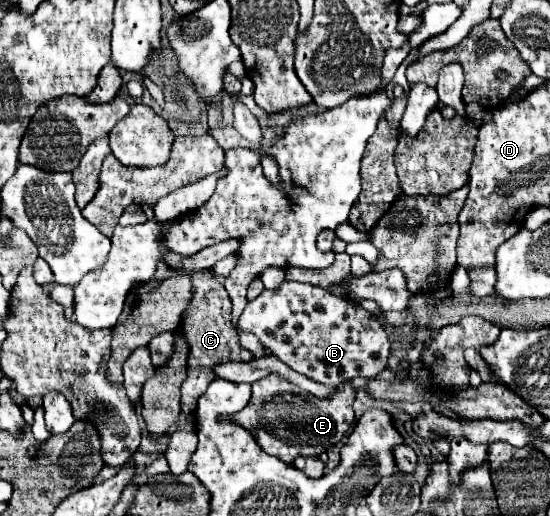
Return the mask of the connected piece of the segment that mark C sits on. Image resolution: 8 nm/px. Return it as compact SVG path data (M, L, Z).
M208 268L200 272L188 272L188 274L192 282L192 300L188 302L186 312L182 314L182 334L188 340L190 352L187 359L187 378L182 384L182 400L180 400L182 414L190 414L196 408L196 400L214 380L212 368L216 364L222 364L228 360L246 360L248 356L248 352L242 350L238 342L238 332L234 332L232 328L232 320L230 320L232 302L225 288L218 282L218 278Z

